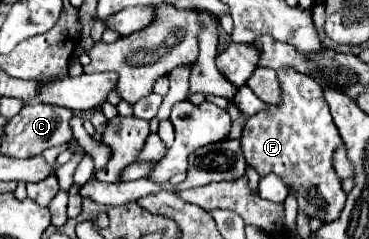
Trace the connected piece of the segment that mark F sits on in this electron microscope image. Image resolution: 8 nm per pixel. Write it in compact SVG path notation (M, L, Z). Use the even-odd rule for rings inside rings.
M283 69L279 71L279 81L281 103L267 105L265 111L247 117L243 123L241 149L247 167L255 169L261 177L269 173L279 175L287 189L295 193L299 211L309 219L317 217L323 219L323 223L331 223L339 219L345 205L345 191L331 165L331 155L343 141L335 123L331 123L331 111L323 99L323 89L313 77Z

